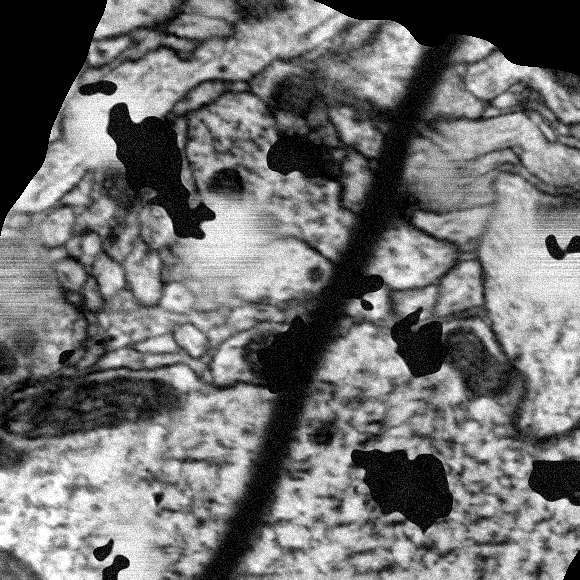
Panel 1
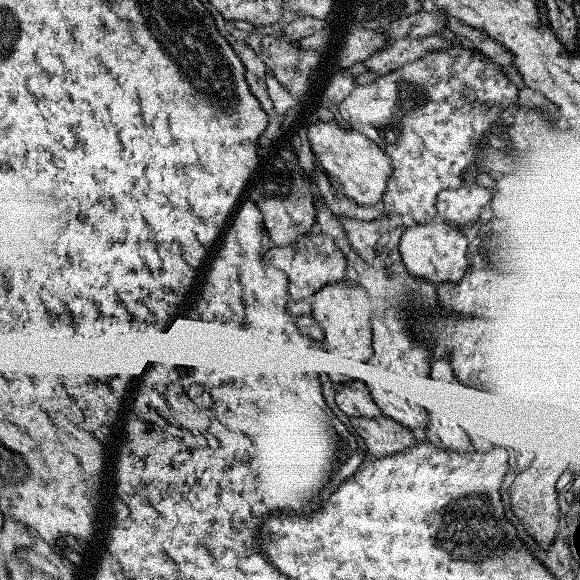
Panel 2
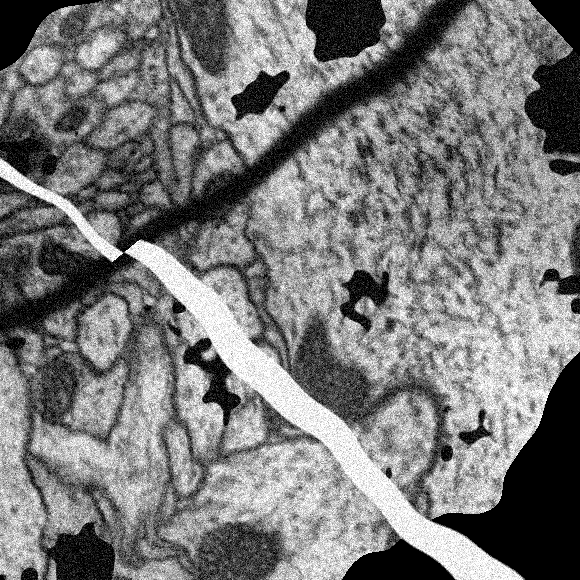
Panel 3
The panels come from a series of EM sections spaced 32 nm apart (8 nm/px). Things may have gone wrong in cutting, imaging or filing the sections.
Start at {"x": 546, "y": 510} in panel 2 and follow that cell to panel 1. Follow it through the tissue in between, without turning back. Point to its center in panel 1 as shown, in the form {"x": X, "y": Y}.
{"x": 555, "y": 164}

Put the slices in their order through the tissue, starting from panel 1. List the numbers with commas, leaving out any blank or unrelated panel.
1, 2, 3

